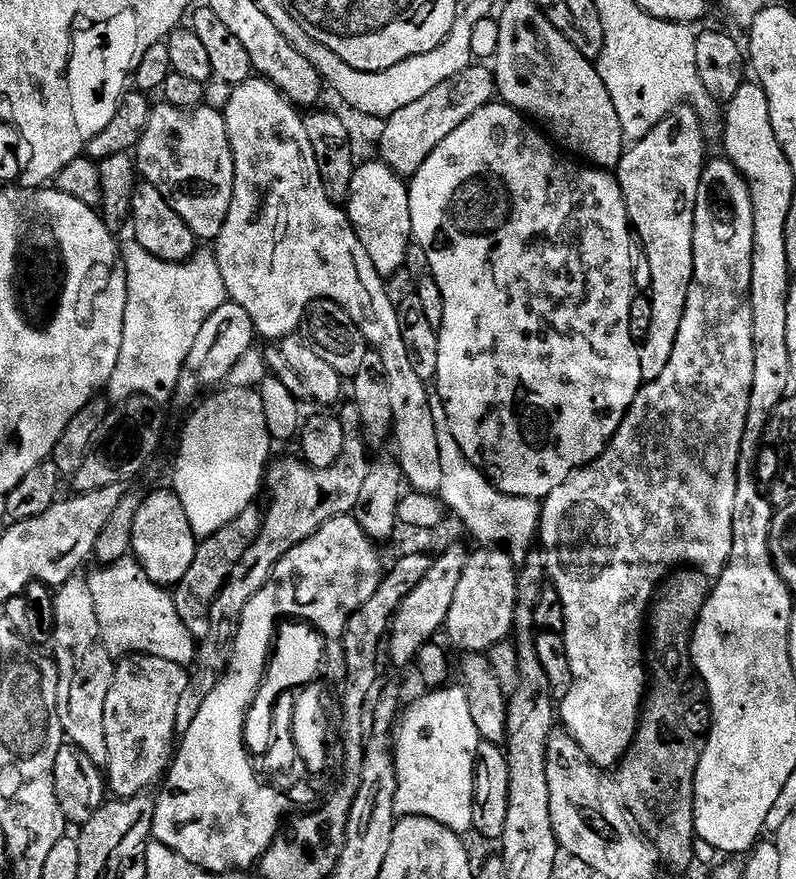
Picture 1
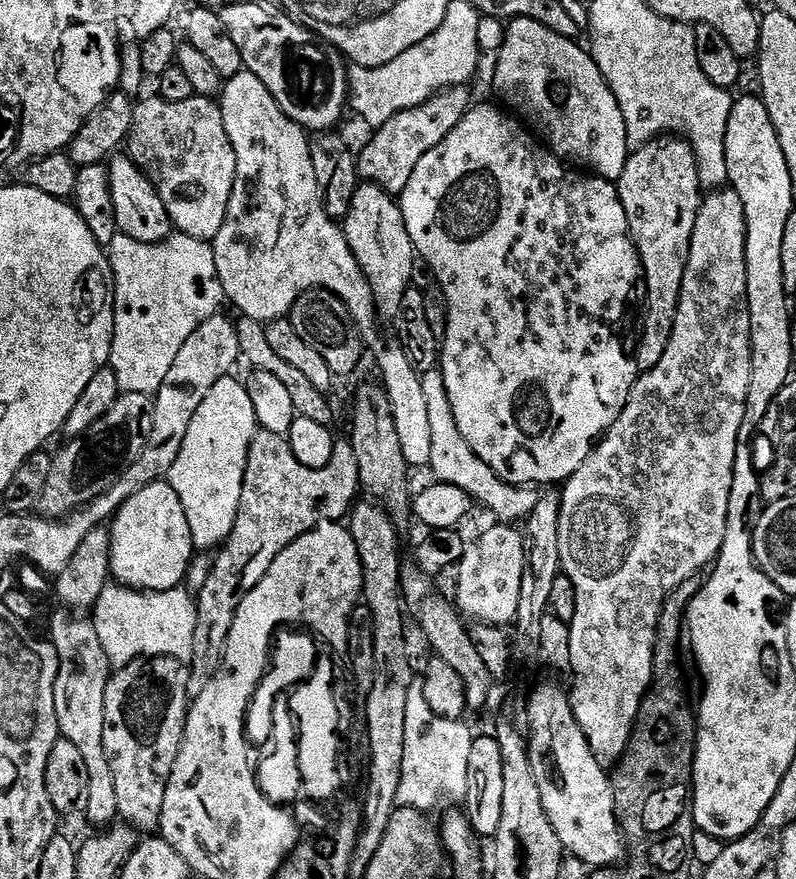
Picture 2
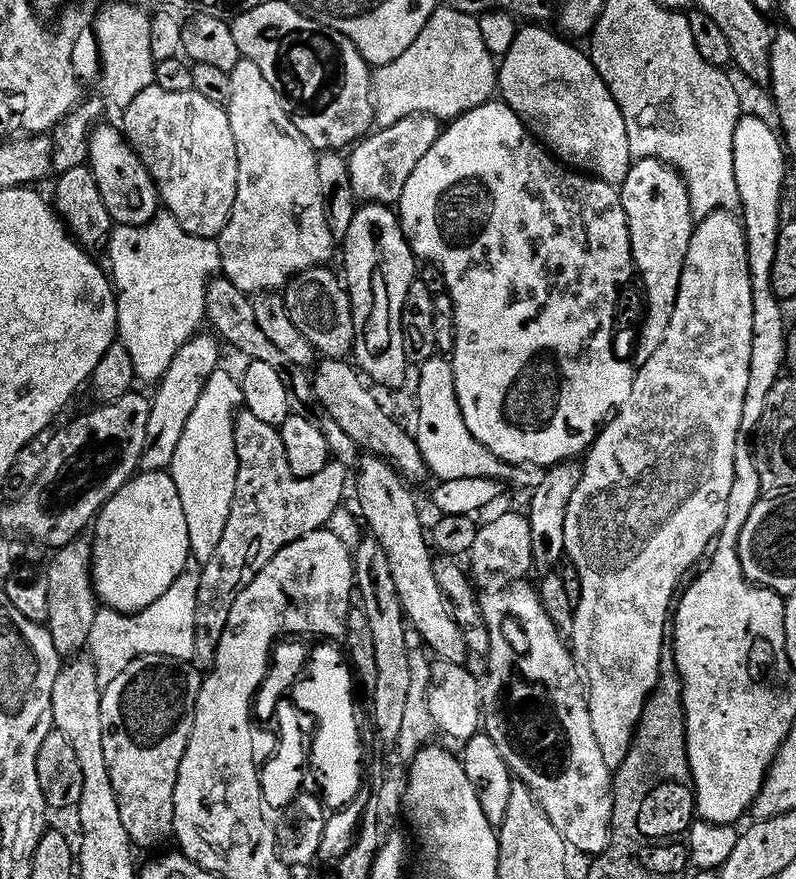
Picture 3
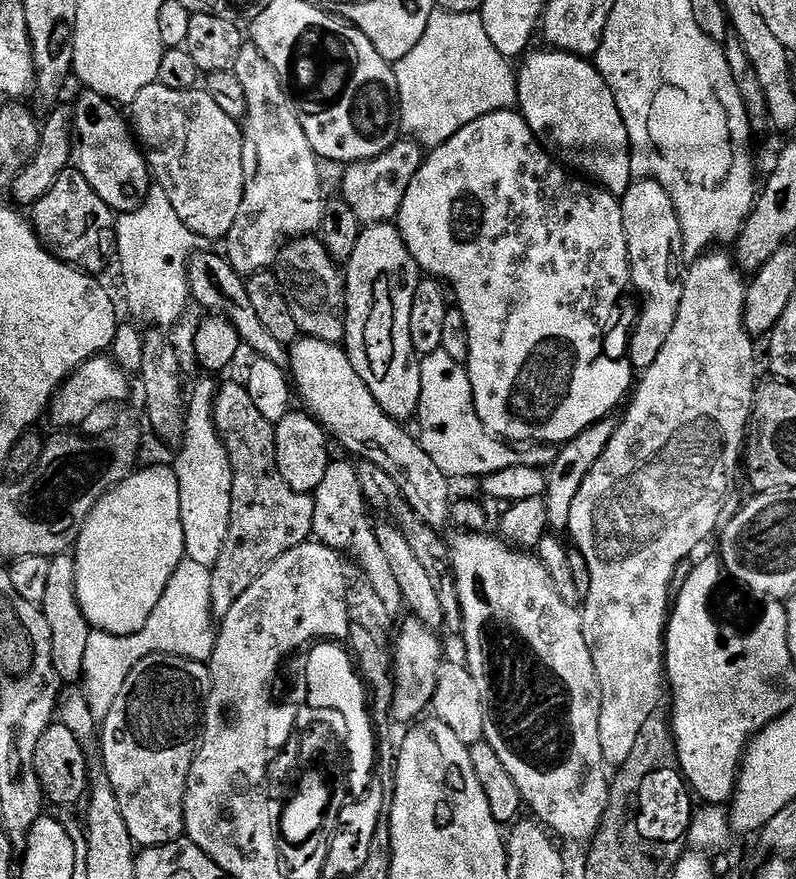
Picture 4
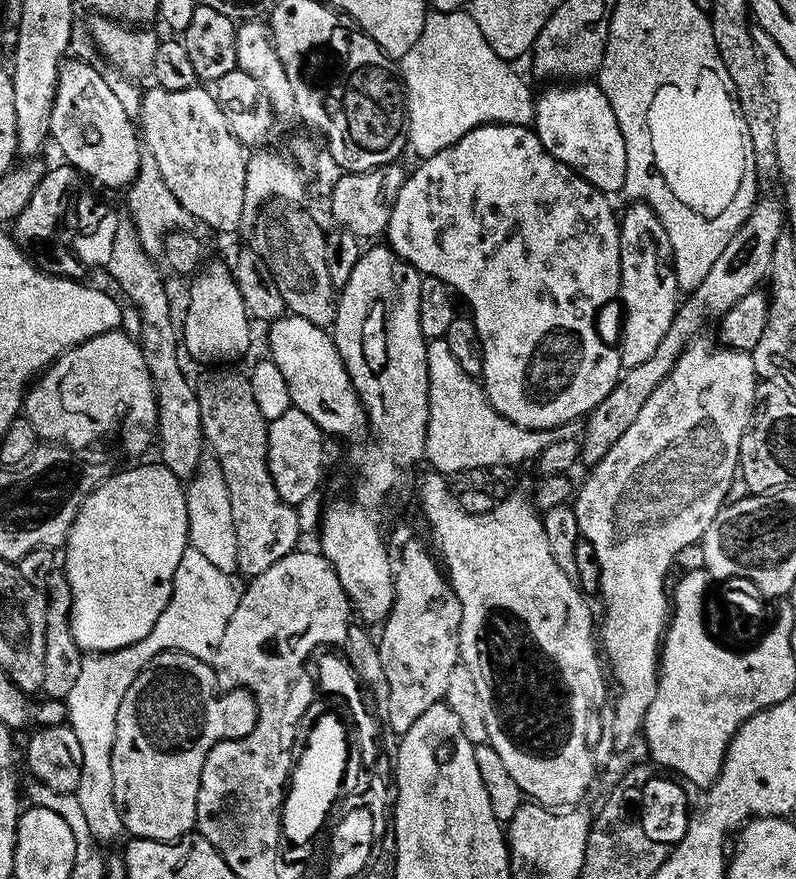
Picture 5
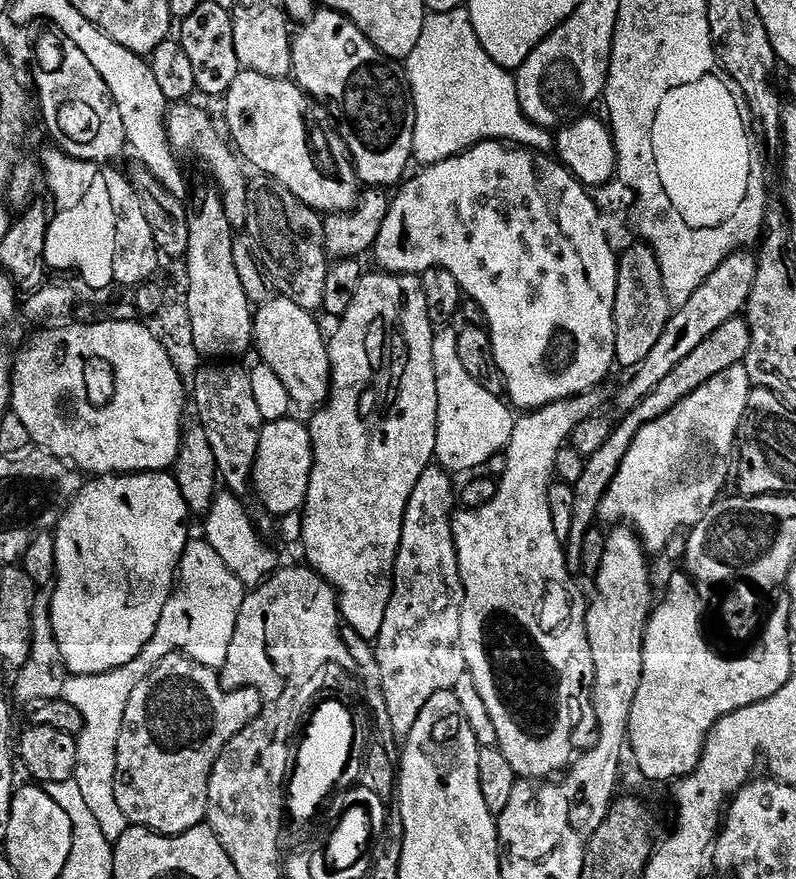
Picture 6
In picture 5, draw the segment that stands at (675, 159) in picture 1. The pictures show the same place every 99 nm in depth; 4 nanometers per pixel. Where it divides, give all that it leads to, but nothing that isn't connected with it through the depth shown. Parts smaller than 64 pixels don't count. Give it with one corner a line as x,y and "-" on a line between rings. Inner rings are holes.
636,202
631,207
620,221
622,278
618,300
624,303
624,333
620,336
618,351
625,369
637,368
642,362
654,358
658,346
662,346
662,338
670,334
670,326
674,326
674,318
682,303
666,226
662,226
651,204

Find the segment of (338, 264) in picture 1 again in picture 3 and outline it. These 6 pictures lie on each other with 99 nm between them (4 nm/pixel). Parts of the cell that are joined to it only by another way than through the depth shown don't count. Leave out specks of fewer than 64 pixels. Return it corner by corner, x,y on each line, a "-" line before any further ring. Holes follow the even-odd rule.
241,58
238,66
234,66
234,70
230,74
230,102
226,107
230,118
230,130
234,130
234,146
238,146
238,194
234,198
234,210
230,222
218,238
222,276
244,293
272,294
277,290
287,288
289,282
300,272
331,265
333,263
331,261
332,251
335,248
337,251
338,248
337,241
333,240
330,234
330,226
326,226
326,214
318,186
318,153
307,136
302,134
302,130
298,130
298,126
294,126
290,114
286,114
286,106
282,102
278,90
274,90
274,86
270,82
266,82
262,70
258,70
258,66
254,66
254,62

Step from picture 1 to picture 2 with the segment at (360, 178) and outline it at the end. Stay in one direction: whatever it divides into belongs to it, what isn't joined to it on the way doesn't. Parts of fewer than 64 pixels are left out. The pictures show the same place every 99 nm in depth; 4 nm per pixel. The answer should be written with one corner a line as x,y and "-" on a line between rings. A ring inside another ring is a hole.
361,183
350,202
350,210
342,221
342,227
358,266
362,266
370,282
377,313
381,317
396,318
403,295
413,283
412,263
418,260
399,203
377,184

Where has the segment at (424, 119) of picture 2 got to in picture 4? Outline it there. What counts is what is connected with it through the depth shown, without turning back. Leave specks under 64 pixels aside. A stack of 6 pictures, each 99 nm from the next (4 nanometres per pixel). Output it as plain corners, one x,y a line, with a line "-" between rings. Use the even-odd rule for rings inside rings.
411,138
397,139
390,150
380,157
368,161
351,163
343,169
344,192
342,198
354,210
361,225
390,224
399,217
402,210
402,198
406,198
406,190
410,190
410,182
414,174
418,174
424,163
425,153
421,145

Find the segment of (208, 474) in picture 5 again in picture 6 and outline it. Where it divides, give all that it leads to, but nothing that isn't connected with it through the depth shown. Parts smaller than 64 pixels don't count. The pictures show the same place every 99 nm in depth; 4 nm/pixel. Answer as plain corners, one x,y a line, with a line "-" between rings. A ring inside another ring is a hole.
227,490
217,491
210,510
203,517
204,532
203,539
208,541
214,550
218,550
218,558
230,566
230,570
246,586
259,586
277,571
276,552
260,537
258,529
252,525
248,512
239,495

